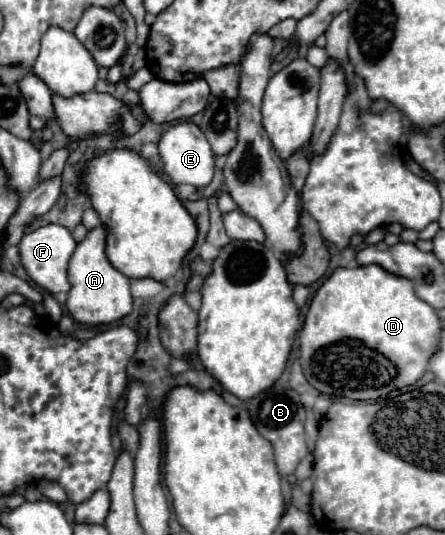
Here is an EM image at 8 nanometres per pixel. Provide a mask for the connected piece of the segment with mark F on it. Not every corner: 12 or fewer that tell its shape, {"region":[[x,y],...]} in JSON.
{"region":[[60,224],[26,232],[24,270],[50,294],[70,290],[76,242]]}

